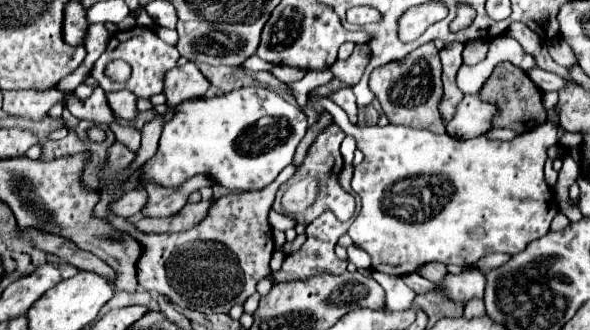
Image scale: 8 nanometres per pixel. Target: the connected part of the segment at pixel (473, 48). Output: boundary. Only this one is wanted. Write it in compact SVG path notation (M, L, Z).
M471 41L471 43L467 43L465 49L463 49L463 63L475 65L475 63L483 61L485 55L487 55L487 49L489 49L487 41Z

